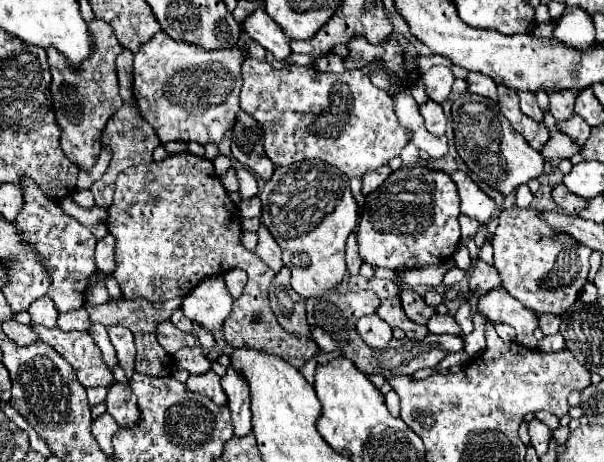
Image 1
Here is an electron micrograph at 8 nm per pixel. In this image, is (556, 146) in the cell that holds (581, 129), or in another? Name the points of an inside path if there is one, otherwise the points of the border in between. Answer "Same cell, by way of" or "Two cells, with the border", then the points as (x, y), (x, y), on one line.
Two cells, with the border (556, 122), (557, 131), (567, 135), (573, 143), (580, 146)

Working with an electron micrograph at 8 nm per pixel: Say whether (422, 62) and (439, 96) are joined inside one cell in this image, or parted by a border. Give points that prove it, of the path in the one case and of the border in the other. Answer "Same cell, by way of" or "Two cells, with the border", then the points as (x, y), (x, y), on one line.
Two cells, with the border (422, 74), (429, 71), (429, 69), (431, 69), (431, 67), (434, 67), (435, 65), (444, 65), (451, 68)

